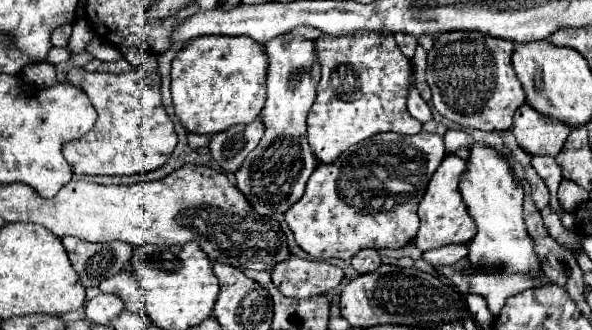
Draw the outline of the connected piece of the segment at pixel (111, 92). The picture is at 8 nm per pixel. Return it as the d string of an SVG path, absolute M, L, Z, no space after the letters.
M136 66L122 74L86 72L72 68L66 80L84 90L98 112L94 128L82 138L64 144L64 156L74 174L102 174L102 176L128 176L160 168L176 146L174 124L168 118L160 96L160 72Z

